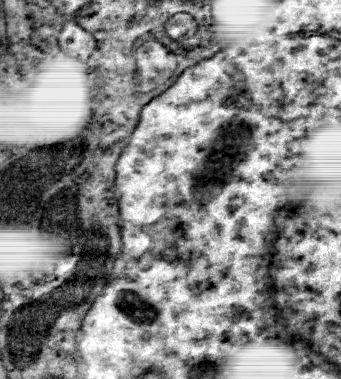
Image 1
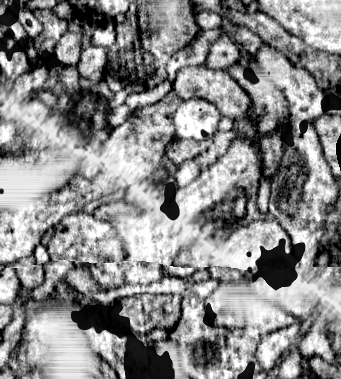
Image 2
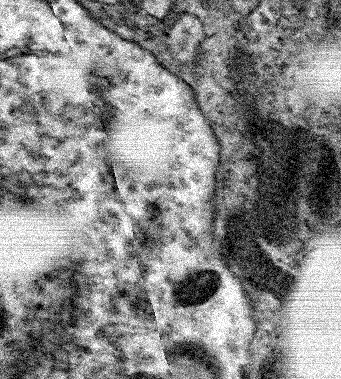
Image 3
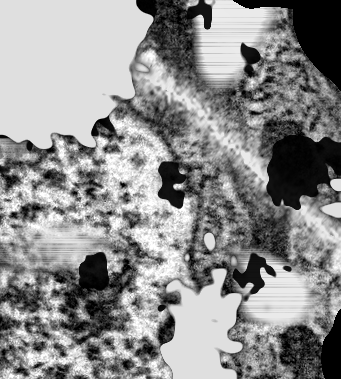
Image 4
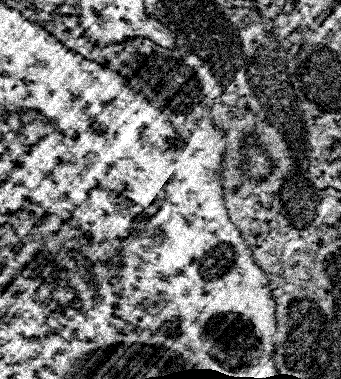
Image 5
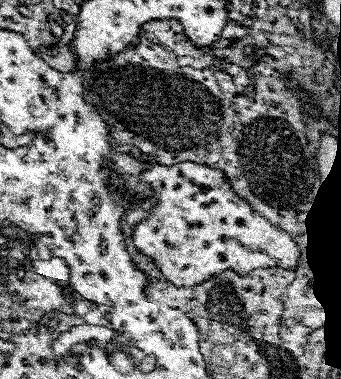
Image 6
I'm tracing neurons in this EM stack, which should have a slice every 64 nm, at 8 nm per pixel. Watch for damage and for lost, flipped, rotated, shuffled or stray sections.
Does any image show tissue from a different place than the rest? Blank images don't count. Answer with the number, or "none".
2

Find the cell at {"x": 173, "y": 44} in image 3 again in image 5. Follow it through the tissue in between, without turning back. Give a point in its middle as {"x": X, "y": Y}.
{"x": 112, "y": 10}

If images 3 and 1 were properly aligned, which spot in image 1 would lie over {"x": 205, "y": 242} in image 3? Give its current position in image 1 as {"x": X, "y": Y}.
{"x": 129, "y": 261}

